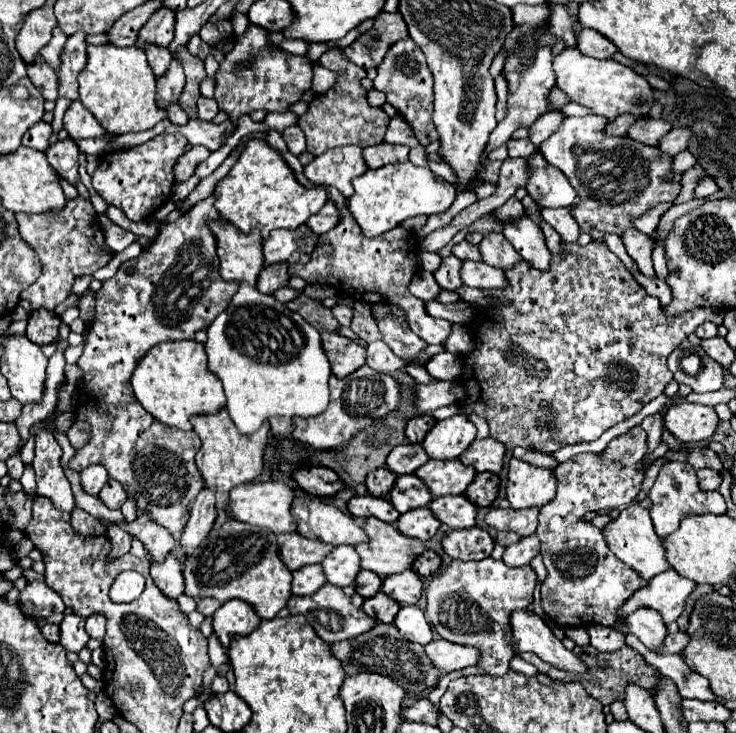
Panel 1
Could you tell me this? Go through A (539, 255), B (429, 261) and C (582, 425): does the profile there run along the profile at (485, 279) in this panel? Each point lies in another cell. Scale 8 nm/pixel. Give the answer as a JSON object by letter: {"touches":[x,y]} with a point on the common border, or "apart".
{"A":"apart","B":"apart","C":{"touches":[499,288]}}

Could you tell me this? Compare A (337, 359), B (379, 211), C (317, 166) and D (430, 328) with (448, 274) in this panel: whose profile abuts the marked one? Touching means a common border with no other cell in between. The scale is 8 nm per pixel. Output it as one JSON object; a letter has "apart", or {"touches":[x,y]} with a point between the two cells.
{"A":"apart","B":"apart","C":"apart","D":"apart"}

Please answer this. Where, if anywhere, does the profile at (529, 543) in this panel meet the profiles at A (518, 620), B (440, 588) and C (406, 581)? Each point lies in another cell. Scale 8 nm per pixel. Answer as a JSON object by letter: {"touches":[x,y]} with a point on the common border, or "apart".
{"A":"apart","B":{"touches":[514,566]},"C":"apart"}

